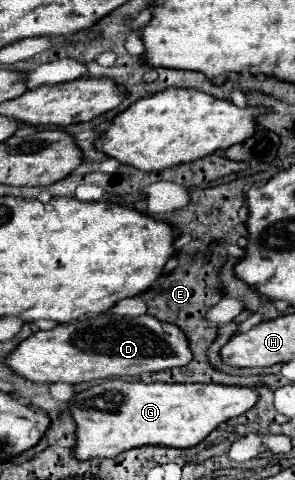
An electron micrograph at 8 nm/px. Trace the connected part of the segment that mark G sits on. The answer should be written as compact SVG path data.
M104 380L78 392L68 402L76 426L72 454L84 462L92 458L114 458L120 452L146 444L190 448L206 438L218 424L248 412L256 400L258 392L238 386Z

